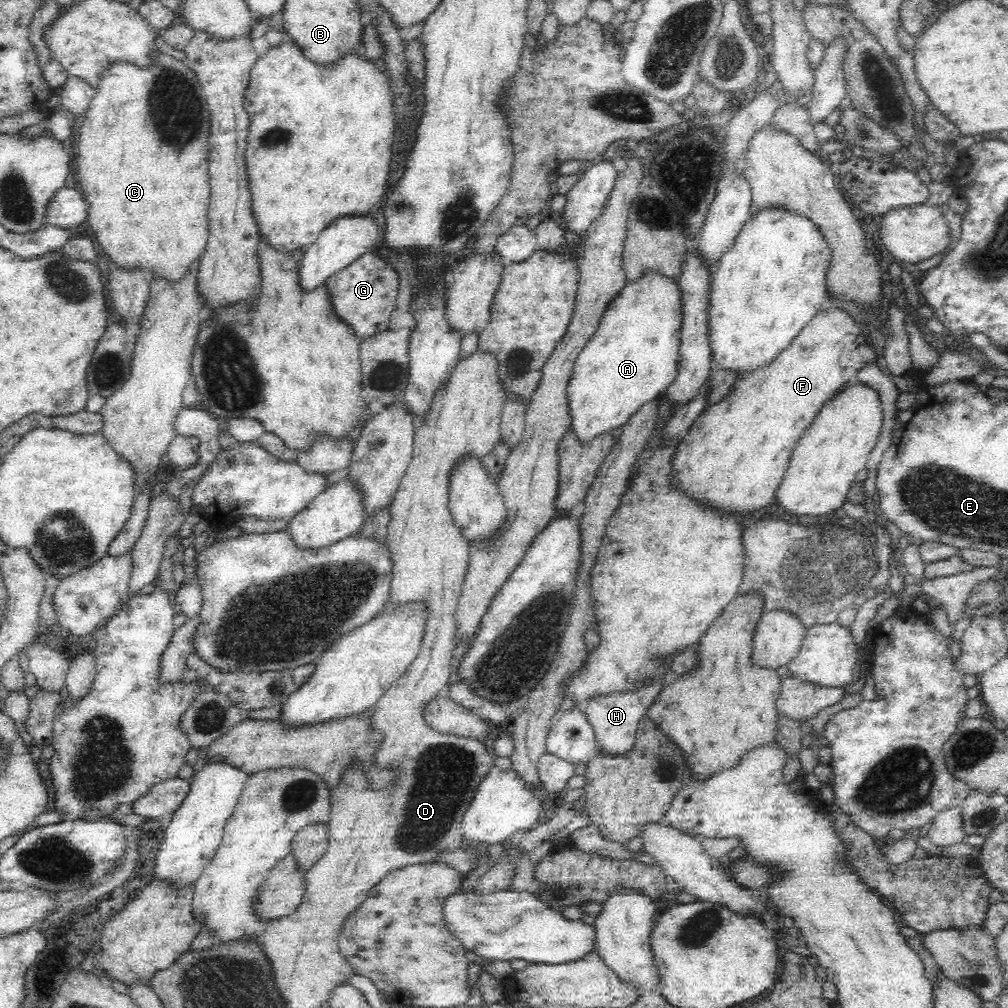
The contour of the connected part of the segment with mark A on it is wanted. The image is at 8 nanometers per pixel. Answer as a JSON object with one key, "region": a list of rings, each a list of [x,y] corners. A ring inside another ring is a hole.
{"region":[[[646,270],[638,278],[627,281],[602,313],[595,336],[584,347],[574,363],[568,384],[568,402],[572,413],[572,429],[580,441],[588,442],[601,432],[622,427],[646,403],[665,391],[678,374],[683,302],[677,282],[665,274]]]}

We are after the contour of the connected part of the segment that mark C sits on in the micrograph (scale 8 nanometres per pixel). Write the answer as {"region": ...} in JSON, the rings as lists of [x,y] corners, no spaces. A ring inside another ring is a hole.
{"region":[[[160,51],[149,56],[150,62],[143,67],[128,61],[108,61],[99,72],[99,79],[95,86],[95,95],[91,98],[86,112],[78,118],[75,137],[78,144],[78,190],[83,194],[88,205],[87,223],[96,233],[96,238],[102,250],[114,264],[125,268],[142,268],[151,271],[152,275],[164,275],[170,281],[177,281],[188,266],[205,251],[208,239],[208,208],[211,191],[209,187],[209,134],[210,115],[209,106],[200,79],[187,65]]]}

